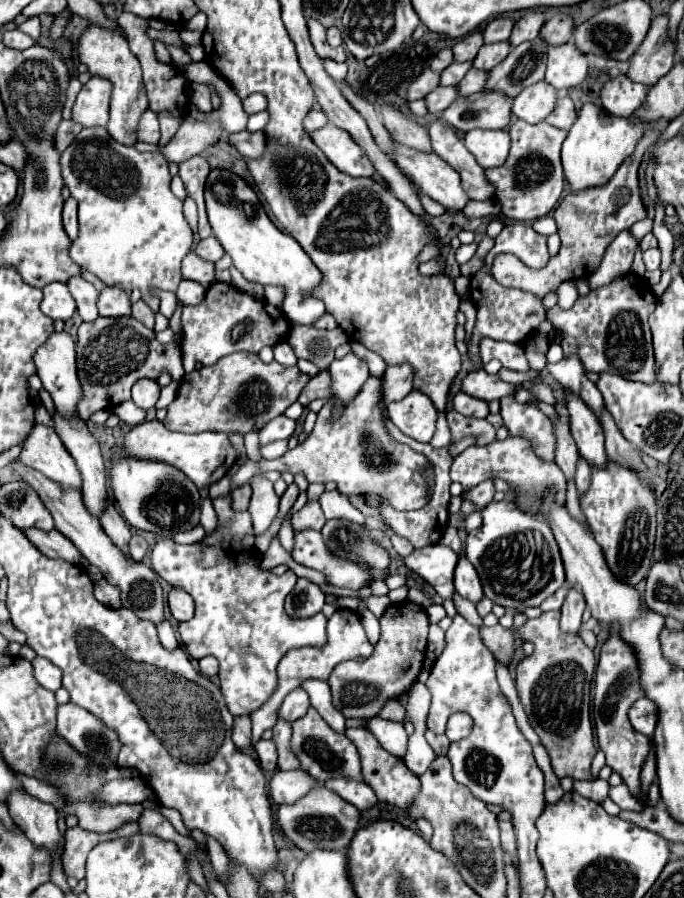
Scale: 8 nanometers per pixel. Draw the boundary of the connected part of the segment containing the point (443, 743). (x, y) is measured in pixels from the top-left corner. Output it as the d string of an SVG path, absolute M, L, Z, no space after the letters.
M426 731L426 739L428 739L428 743L436 749L438 755L446 755L446 749L448 749L448 745L450 745L450 741L448 741L446 735L434 735L432 731Z

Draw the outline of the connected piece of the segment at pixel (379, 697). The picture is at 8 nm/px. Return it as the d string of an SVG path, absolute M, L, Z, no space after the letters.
M404 603L388 607L380 619L380 631L380 641L366 661L344 661L334 667L328 679L334 707L342 711L344 717L358 719L378 715L386 701L398 699L402 691L408 693L422 671L428 639L428 615L420 605Z

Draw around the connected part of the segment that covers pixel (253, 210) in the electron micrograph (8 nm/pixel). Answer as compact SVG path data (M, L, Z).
M212 169L206 181L206 209L214 237L232 257L234 267L244 275L244 279L260 285L284 287L286 295L280 305L280 311L286 315L288 321L312 325L324 313L324 303L312 295L312 291L322 281L320 269L310 261L310 257L304 253L296 239L286 237L274 227L256 193L242 177L230 171Z

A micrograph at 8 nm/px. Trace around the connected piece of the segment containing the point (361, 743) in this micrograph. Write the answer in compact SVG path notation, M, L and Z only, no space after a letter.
M362 727L358 729L346 729L346 735L354 741L358 753L360 753L360 761L362 761L362 775L364 775L364 781L374 789L374 793L378 795L380 801L384 803L390 803L390 805L396 805L400 809L408 809L412 799L416 797L416 793L420 791L420 781L418 777L402 763L400 757L388 753L380 743L378 739L366 729L362 731Z

